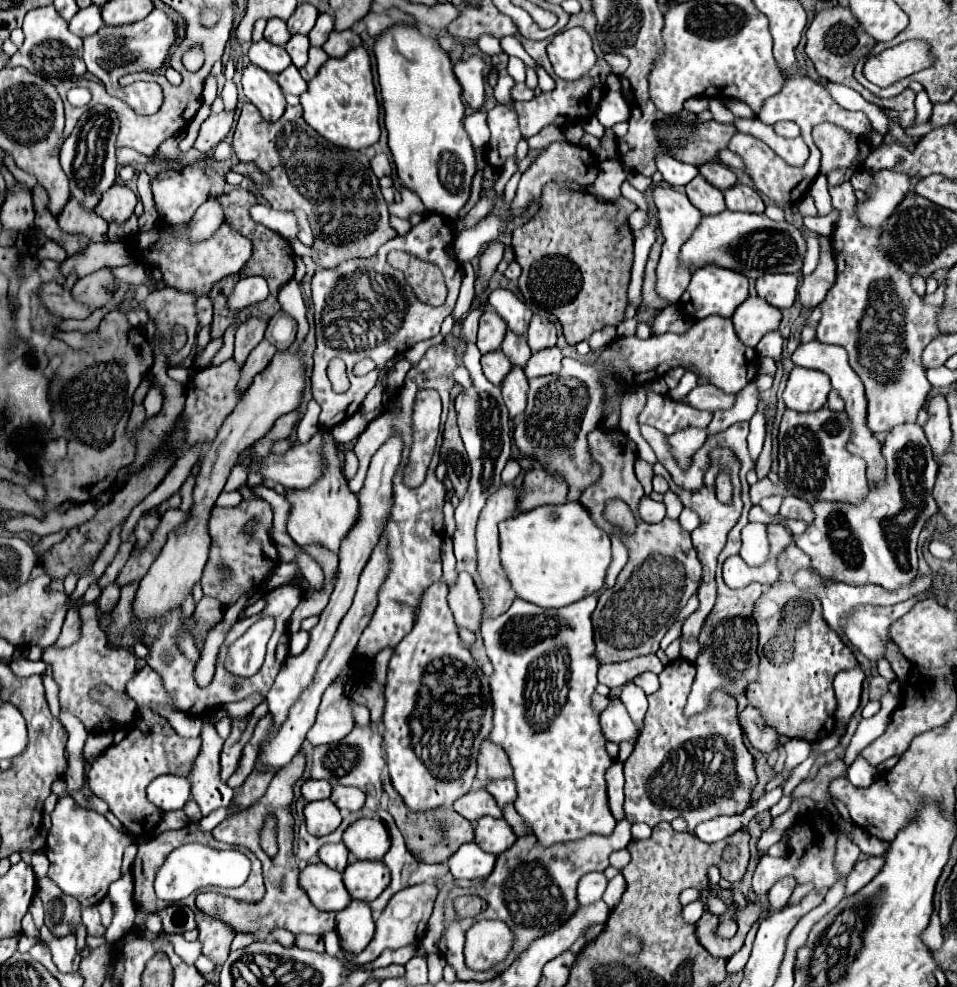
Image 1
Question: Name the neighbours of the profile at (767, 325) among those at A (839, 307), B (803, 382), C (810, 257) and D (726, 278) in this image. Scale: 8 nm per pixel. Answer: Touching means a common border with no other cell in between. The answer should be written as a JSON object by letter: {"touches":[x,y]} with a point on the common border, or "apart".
{"A":"apart","B":"apart","C":"apart","D":{"touches":[738,305]}}

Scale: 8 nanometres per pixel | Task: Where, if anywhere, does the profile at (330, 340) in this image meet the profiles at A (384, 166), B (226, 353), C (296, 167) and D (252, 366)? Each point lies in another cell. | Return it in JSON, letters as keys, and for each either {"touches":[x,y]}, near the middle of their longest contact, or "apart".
{"A":"apart","B":"apart","C":{"touches":[358,257]},"D":"apart"}

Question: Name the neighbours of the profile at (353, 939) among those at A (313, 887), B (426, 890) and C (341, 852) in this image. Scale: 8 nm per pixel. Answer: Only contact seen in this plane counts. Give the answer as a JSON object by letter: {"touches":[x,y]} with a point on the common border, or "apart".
{"A":{"touches":[344,907]},"B":{"touches":[367,944]},"C":"apart"}

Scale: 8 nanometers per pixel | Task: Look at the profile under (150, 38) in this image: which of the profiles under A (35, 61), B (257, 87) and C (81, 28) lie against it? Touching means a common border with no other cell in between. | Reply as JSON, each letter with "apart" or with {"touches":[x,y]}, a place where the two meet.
{"A":{"touches":[82,57]},"B":"apart","C":{"touches":[95,32]}}

